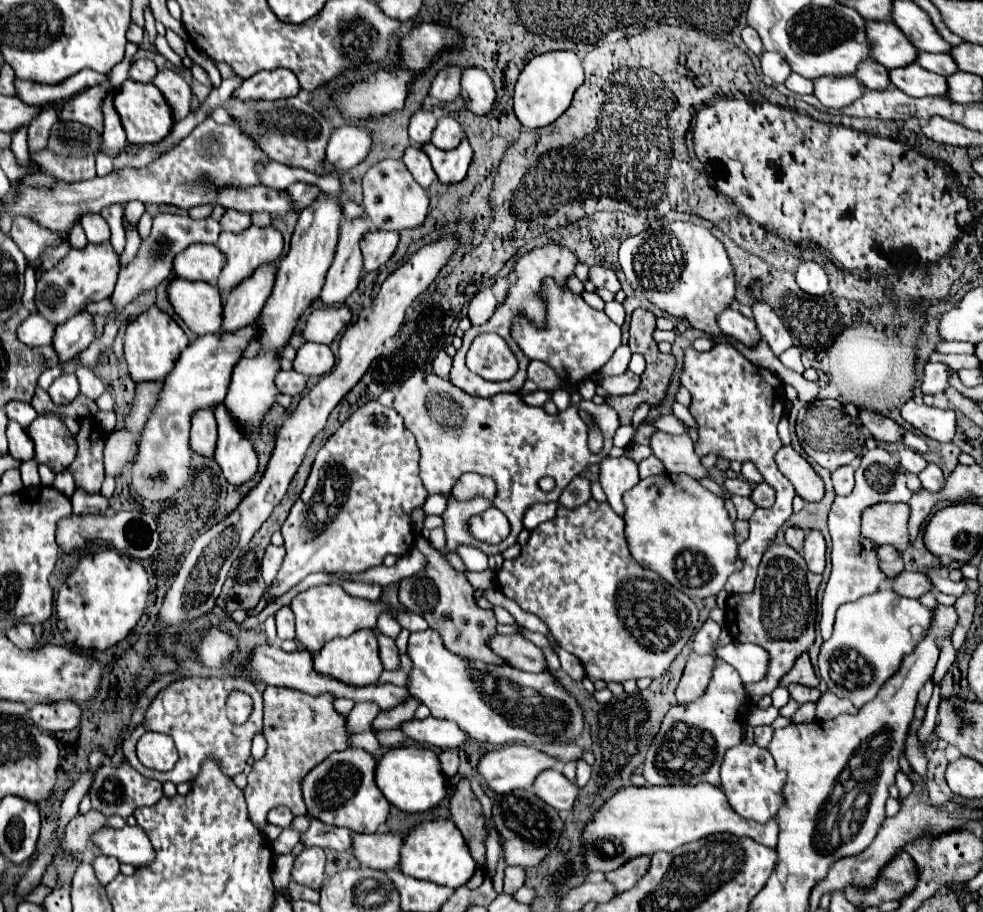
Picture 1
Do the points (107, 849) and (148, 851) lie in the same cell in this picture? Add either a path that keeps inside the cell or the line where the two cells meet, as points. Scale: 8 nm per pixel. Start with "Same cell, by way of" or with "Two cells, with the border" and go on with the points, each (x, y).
Same cell, by way of (112, 849)

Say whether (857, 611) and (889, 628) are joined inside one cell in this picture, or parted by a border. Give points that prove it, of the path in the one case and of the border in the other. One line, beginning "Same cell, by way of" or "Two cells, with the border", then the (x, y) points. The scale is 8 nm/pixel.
Same cell, by way of (873, 621)

